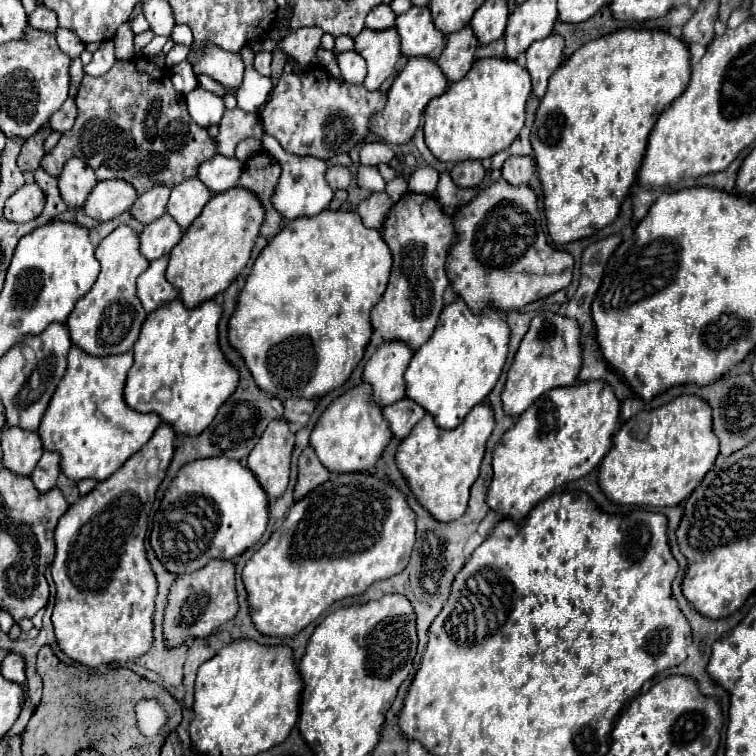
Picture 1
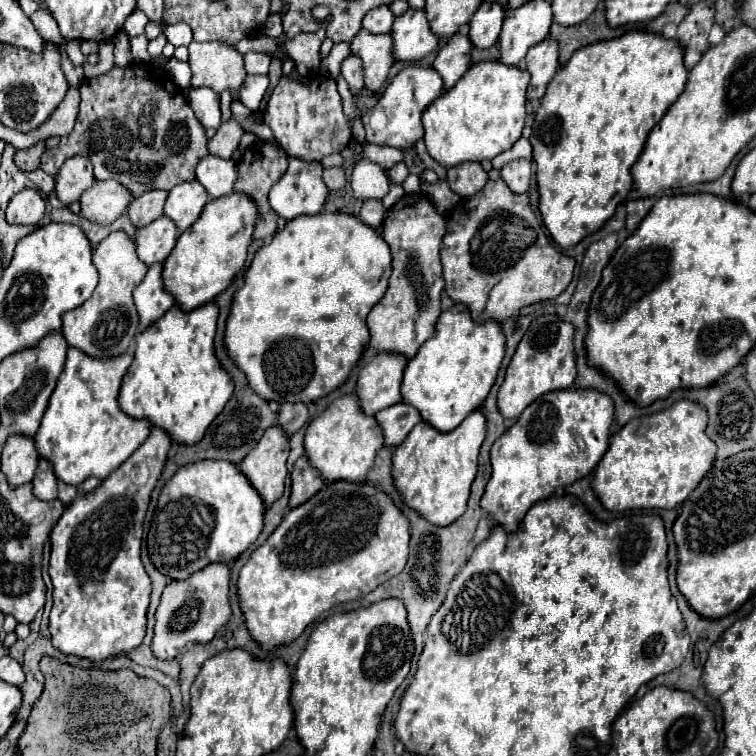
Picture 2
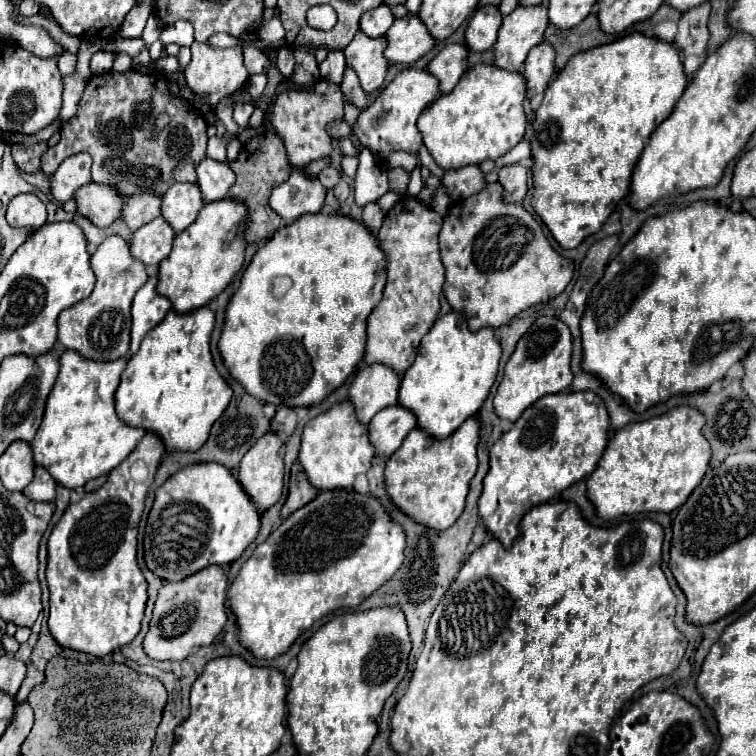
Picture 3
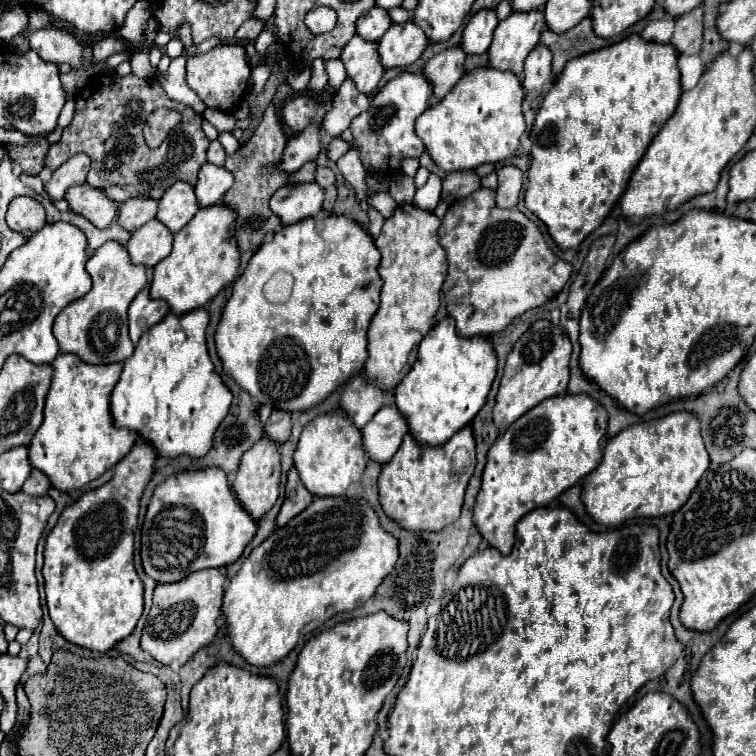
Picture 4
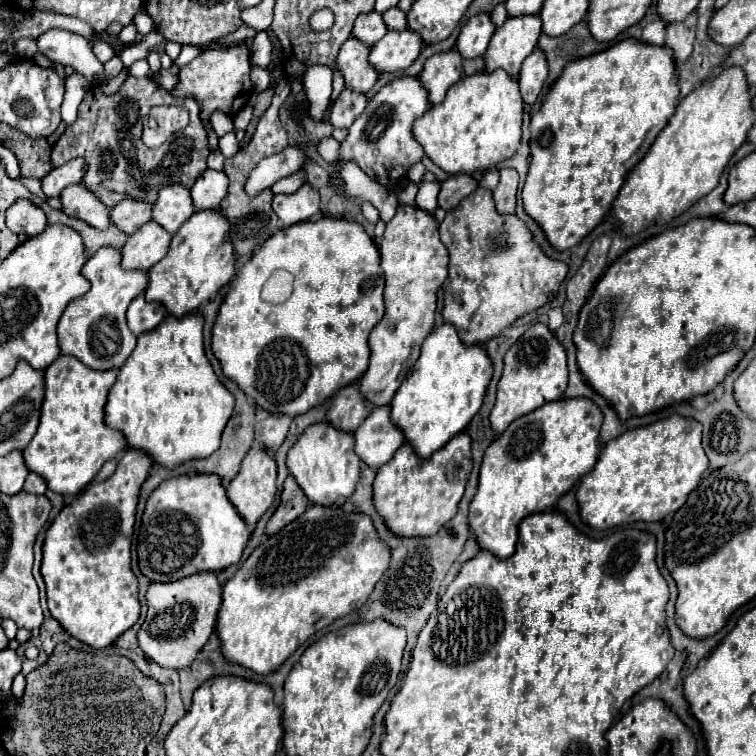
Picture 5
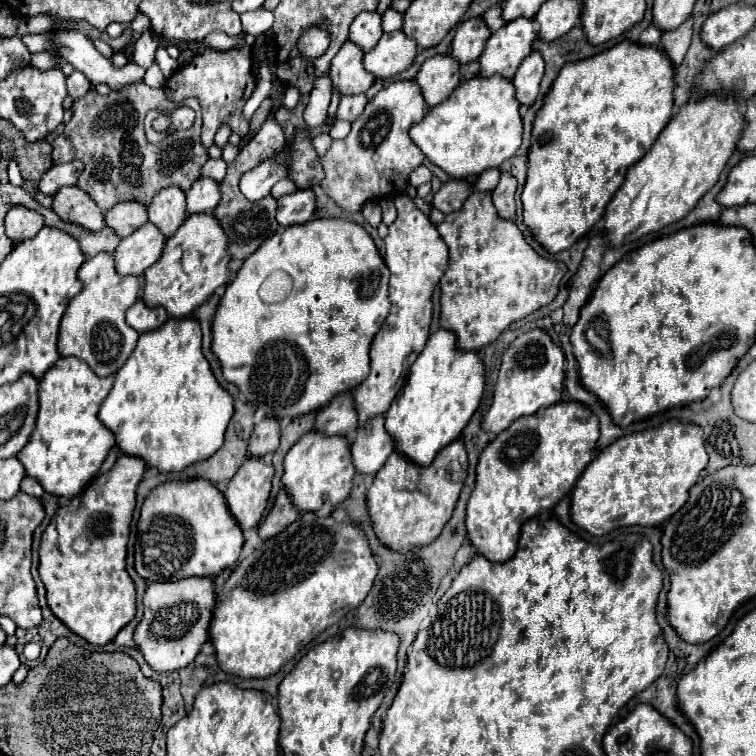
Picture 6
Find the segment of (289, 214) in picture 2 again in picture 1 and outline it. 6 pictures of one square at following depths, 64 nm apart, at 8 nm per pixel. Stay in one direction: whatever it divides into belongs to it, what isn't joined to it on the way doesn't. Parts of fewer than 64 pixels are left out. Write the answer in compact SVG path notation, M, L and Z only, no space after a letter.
M264 136L262 146L280 162L280 168L282 168L280 182L276 186L272 202L284 218L294 220L294 218L300 218L300 216L314 216L314 214L320 214L322 210L328 208L334 194L332 194L332 188L328 186L326 176L324 176L326 170L328 170L324 160L320 160L320 158L300 158L300 156L288 154L288 152L282 150L282 146L272 136Z

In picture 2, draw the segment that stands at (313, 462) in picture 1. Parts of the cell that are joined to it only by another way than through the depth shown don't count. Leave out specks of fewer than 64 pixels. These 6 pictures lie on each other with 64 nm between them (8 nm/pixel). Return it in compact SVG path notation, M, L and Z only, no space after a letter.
M300 456L294 464L294 472L292 472L292 494L290 494L290 508L300 506L302 502L306 502L310 496L314 496L320 488L324 486L324 482L320 482L320 478L316 478L316 470L312 470L312 464L308 462L308 458Z

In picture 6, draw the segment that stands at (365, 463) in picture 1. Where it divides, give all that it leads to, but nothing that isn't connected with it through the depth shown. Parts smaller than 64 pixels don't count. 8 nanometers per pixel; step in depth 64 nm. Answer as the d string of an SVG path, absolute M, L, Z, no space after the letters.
M310 430L288 450L284 458L284 472L286 474L282 476L282 484L288 488L288 494L292 496L296 508L316 512L326 502L338 506L350 496L356 468L346 436L324 436L316 434L316 430Z

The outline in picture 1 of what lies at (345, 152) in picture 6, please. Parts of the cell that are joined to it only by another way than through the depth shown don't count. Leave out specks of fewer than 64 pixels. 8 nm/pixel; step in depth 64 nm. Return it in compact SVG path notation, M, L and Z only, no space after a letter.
M426 56L408 58L406 66L402 68L402 72L396 76L394 84L388 90L388 104L380 112L378 122L374 124L372 132L382 136L388 144L406 144L414 136L416 128L420 126L420 116L422 116L426 104L432 98L444 94L448 84L450 84L448 78L444 76L440 66L432 58L426 58Z

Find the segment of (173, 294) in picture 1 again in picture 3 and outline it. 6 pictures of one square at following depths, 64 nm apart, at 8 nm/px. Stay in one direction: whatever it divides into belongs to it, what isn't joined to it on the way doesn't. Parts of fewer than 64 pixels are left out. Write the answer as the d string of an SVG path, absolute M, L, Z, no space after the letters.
M150 276L148 282L136 292L132 302L132 342L130 342L130 354L136 354L140 340L146 336L148 330L152 330L172 308L172 302L156 292L158 276Z

